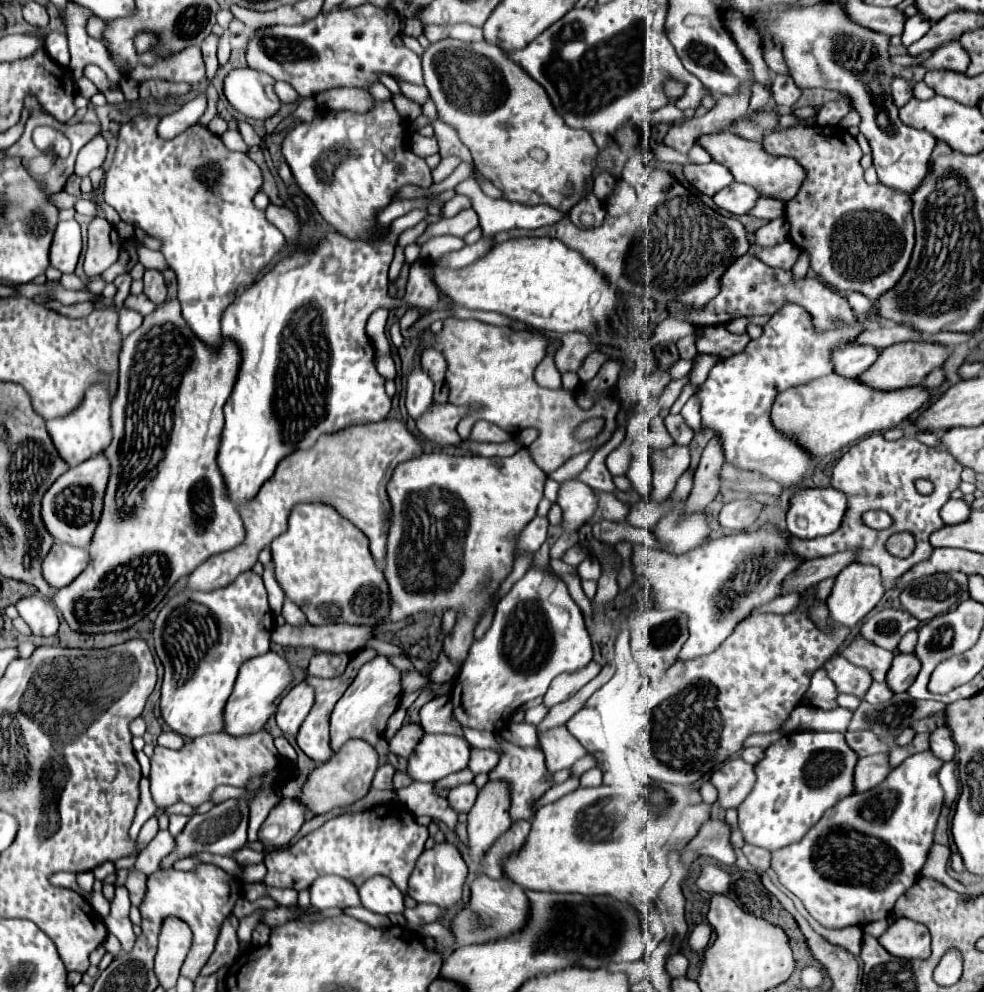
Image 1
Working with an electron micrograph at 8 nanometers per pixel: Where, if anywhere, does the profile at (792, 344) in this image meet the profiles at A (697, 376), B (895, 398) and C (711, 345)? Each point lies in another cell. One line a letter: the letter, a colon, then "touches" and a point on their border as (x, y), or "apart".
A: touches (708, 373)
B: touches (778, 430)
C: touches (735, 353)

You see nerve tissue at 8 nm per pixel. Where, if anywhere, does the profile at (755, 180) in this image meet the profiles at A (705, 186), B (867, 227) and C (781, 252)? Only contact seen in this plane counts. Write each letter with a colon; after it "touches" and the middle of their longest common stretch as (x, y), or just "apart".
A: touches (726, 167)
B: touches (787, 157)
C: apart

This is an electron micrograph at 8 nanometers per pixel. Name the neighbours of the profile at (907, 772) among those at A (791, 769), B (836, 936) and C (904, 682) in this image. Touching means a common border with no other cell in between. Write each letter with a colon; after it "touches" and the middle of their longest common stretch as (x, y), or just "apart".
A: touches (813, 825)
B: touches (833, 928)
C: apart

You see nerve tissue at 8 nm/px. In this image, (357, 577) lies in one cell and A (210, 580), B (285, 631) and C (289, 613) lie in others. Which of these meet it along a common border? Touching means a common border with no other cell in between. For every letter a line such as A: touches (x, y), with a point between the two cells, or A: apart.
A: touches (340, 515)
B: touches (340, 622)
C: touches (298, 607)

